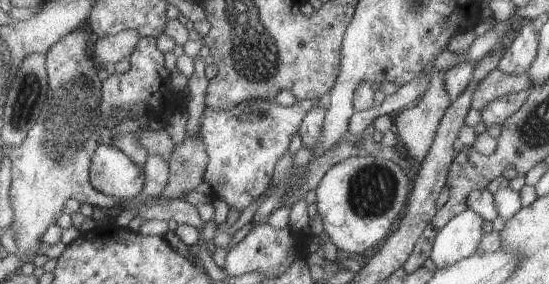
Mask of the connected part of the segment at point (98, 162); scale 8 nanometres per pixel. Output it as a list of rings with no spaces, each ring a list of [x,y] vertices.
[[[99,144],[90,166],[90,182],[95,190],[120,199],[142,193],[144,170],[118,147]]]

